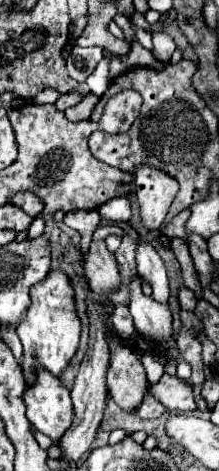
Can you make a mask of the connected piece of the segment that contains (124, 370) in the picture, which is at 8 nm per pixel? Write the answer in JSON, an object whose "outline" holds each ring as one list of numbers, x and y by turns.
{"outline":[[111,334,111,368,107,372,109,396,125,412,133,412,143,402,143,396,149,392,149,380,141,358,123,344,117,334]]}

